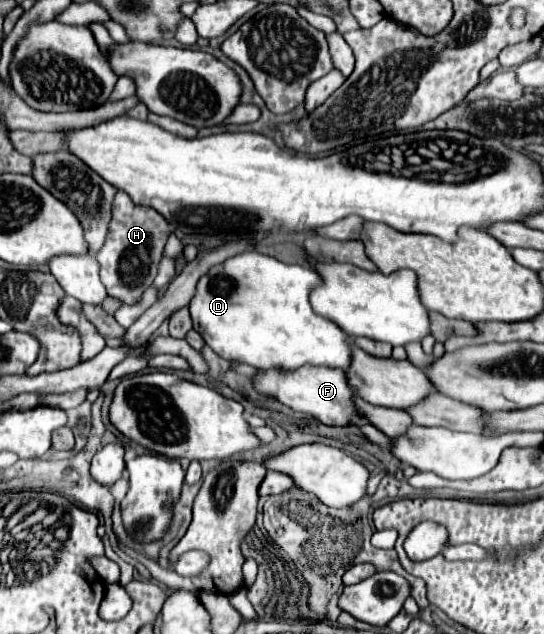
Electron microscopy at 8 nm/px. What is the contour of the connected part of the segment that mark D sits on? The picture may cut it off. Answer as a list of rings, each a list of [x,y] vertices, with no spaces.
[[[256,250],[242,252],[234,258],[228,258],[224,264],[214,266],[204,278],[198,280],[196,296],[190,300],[194,330],[200,332],[206,344],[224,360],[234,358],[236,362],[244,362],[254,368],[276,366],[284,370],[296,370],[304,364],[314,364],[346,370],[350,366],[350,336],[334,322],[314,314],[308,296],[316,284],[320,284],[320,276],[306,266],[284,264]]]

